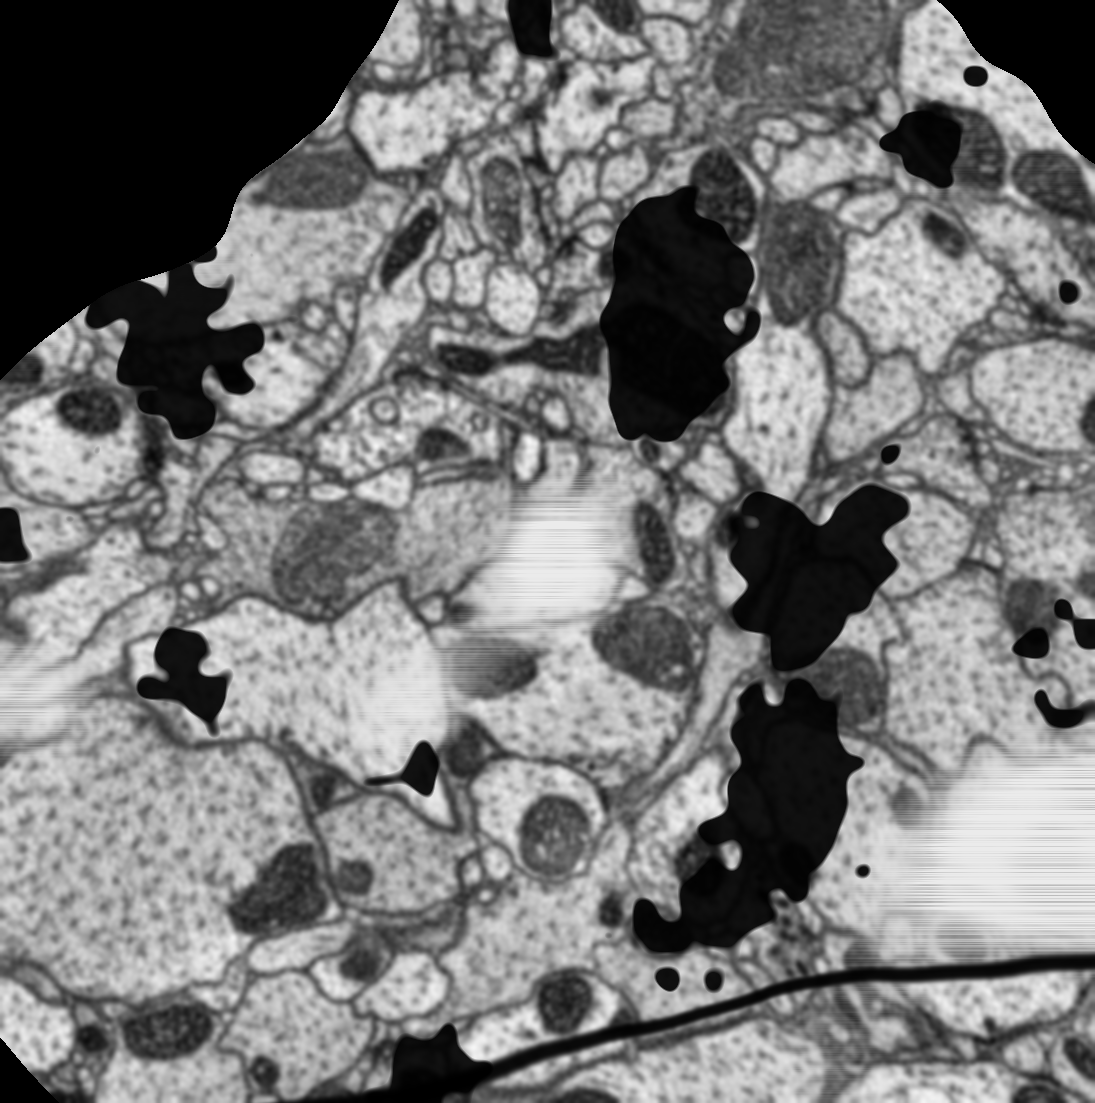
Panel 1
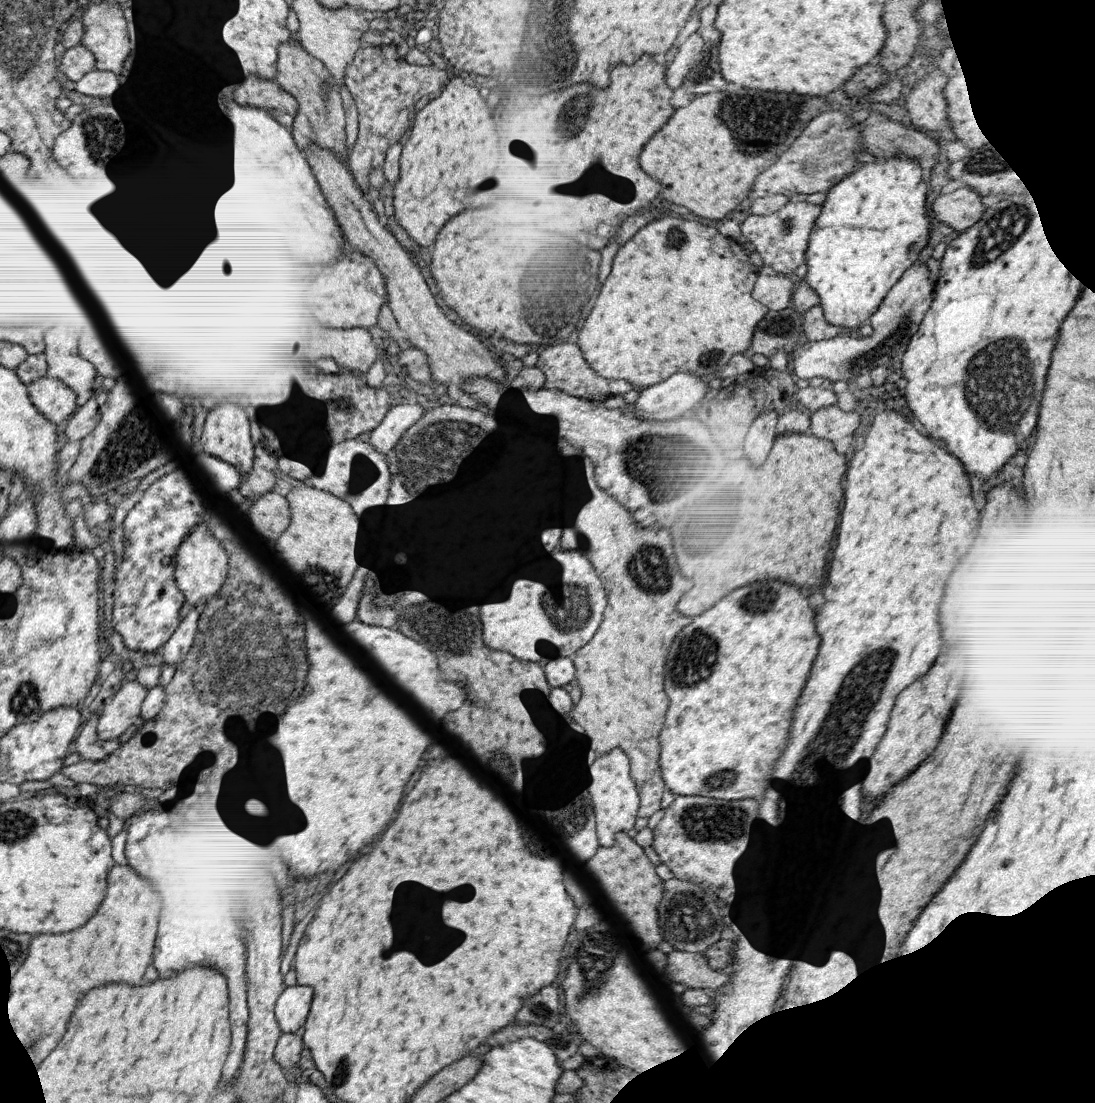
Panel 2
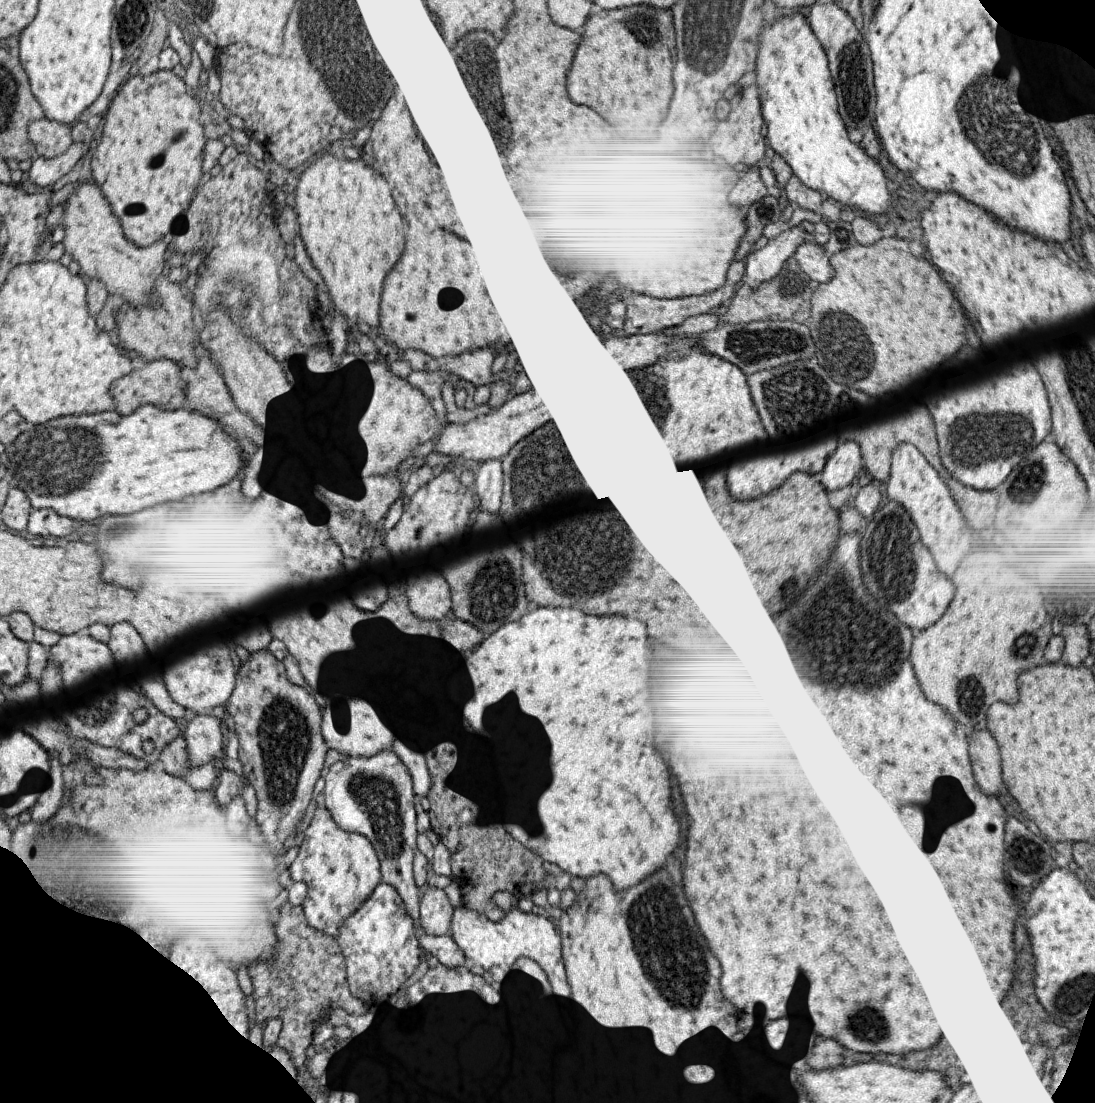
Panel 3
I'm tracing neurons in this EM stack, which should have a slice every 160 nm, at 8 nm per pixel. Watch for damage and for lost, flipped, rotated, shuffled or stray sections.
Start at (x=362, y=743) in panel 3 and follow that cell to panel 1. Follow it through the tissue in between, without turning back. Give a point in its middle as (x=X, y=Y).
(x=392, y=487)

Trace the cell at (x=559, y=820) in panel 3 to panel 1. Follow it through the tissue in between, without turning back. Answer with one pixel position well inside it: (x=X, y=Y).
(x=363, y=691)

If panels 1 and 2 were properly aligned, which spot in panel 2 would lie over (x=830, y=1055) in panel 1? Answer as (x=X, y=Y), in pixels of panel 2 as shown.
(x=895, y=396)

